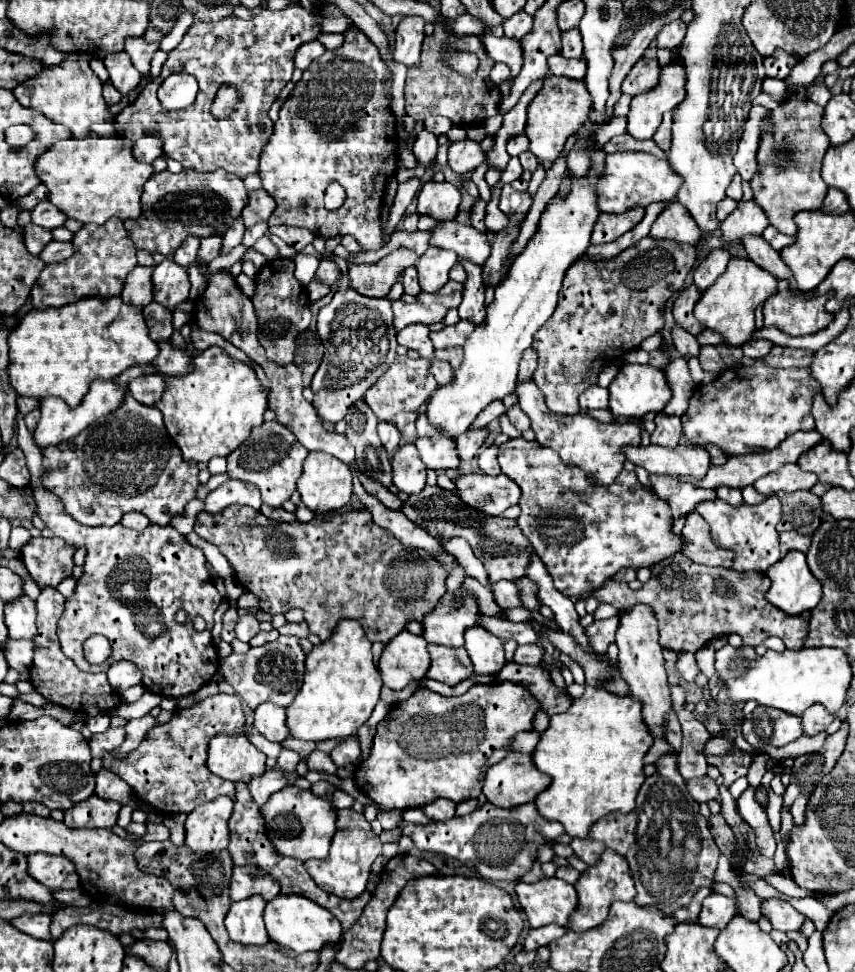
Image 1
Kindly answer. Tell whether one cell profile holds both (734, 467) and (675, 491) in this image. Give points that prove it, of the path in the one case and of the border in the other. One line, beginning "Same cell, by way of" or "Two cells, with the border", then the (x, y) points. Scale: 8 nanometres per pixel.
Two cells, with the border (678, 477), (678, 481), (688, 482), (694, 484), (695, 486), (698, 486), (699, 488), (711, 489), (716, 491)

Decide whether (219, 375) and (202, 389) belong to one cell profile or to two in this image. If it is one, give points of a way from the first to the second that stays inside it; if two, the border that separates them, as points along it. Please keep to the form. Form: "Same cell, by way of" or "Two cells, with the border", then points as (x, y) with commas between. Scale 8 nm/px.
Same cell, by way of (212, 384)

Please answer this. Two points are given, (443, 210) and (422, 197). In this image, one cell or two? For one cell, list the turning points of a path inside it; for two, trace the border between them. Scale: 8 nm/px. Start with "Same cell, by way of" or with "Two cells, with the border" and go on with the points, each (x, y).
Same cell, by way of (435, 206)

